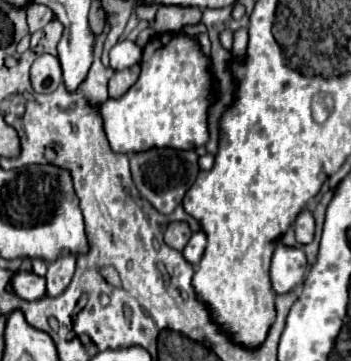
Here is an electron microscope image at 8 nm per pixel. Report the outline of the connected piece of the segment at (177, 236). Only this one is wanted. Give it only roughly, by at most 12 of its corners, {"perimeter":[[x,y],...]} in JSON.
{"perimeter":[[173,221],[165,229],[165,243],[181,251],[191,237],[183,221]]}

